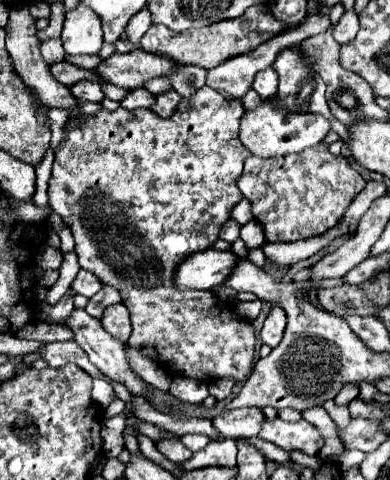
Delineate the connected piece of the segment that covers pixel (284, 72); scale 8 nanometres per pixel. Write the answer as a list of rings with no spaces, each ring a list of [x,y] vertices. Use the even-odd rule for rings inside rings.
[[[297,46],[293,48],[285,48],[275,64],[273,64],[273,70],[277,72],[279,76],[279,90],[275,94],[275,106],[277,108],[283,108],[287,112],[297,112],[297,114],[305,114],[305,112],[319,112],[323,114],[329,122],[331,122],[331,130],[335,134],[339,134],[341,140],[347,140],[347,126],[341,124],[335,116],[331,116],[329,112],[329,106],[327,106],[327,100],[325,100],[325,84],[319,76],[315,76],[309,68],[305,68],[303,64],[303,56],[301,56],[301,50]]]

